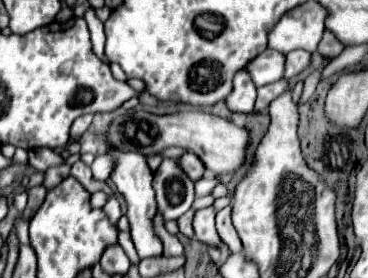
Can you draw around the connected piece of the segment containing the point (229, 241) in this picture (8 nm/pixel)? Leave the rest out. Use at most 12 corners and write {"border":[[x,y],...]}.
{"border":[[232,206],[216,214],[216,230],[228,250],[242,252],[240,238],[232,226]]}

